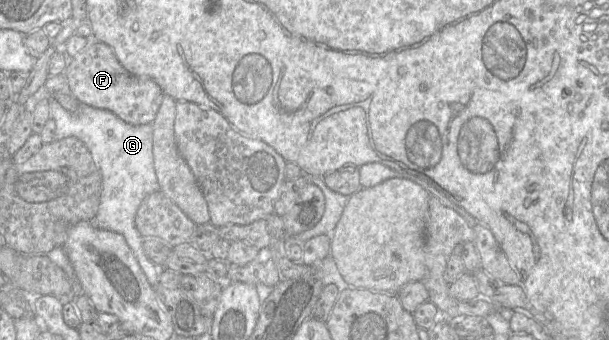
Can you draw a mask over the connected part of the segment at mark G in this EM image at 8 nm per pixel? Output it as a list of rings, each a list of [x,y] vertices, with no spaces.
[[[49,98],[50,118],[56,123],[54,141],[74,136],[89,149],[102,176],[101,202],[92,221],[104,230],[123,235],[135,255],[148,282],[155,286],[159,283],[161,266],[154,264],[145,254],[143,237],[135,226],[137,210],[149,194],[160,190],[153,158],[152,124],[131,125],[108,110],[94,108],[80,103],[77,112],[72,113],[61,106],[55,99]]]

